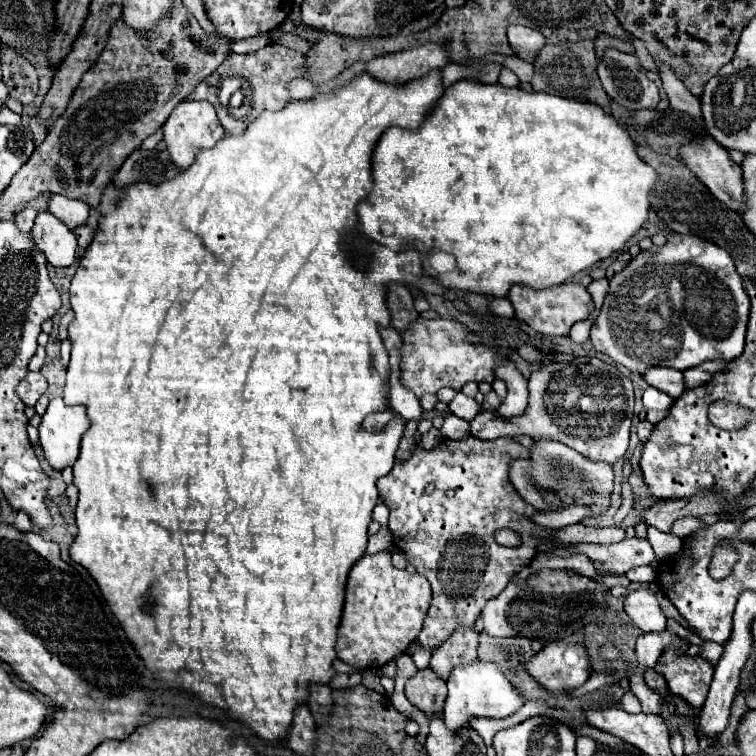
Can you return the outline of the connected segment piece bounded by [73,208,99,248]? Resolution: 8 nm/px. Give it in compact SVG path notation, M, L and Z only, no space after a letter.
M93 208L91 216L89 216L89 224L83 224L83 226L79 226L79 228L73 230L73 234L75 234L77 242L79 242L79 248L87 248L91 244L93 232L97 228L97 222L99 222L99 212Z

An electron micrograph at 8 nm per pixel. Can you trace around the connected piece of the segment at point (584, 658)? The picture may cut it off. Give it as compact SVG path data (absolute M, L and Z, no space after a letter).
M549 642L525 664L525 670L547 692L561 694L587 682L591 660L581 644Z

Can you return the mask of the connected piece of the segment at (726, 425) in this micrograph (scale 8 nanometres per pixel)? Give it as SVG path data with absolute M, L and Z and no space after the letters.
M717 400L709 406L709 420L723 430L745 428L751 422L751 412L739 404L731 404L727 400Z

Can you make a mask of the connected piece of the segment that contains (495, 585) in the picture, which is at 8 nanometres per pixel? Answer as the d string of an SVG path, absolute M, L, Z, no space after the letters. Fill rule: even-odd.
M465 438L465 440L441 440L433 450L423 450L415 446L413 456L407 462L395 462L393 470L377 480L379 496L383 498L385 506L389 508L389 530L393 534L395 546L405 552L407 562L423 574L433 588L431 608L427 612L423 630L419 632L419 644L427 650L439 648L459 626L473 626L481 608L487 600L495 598L511 576L527 566L533 556L537 554L537 546L545 542L545 538L537 536L541 526L529 520L531 514L537 510L525 504L515 488L509 482L509 460L527 458L529 452L525 446L513 442L511 438L497 438L497 440L479 440L479 438ZM433 484L435 490L431 494L425 488ZM455 490L453 498L447 498L445 492ZM509 528L519 534L521 546L505 548L499 546L493 538L495 530Z

